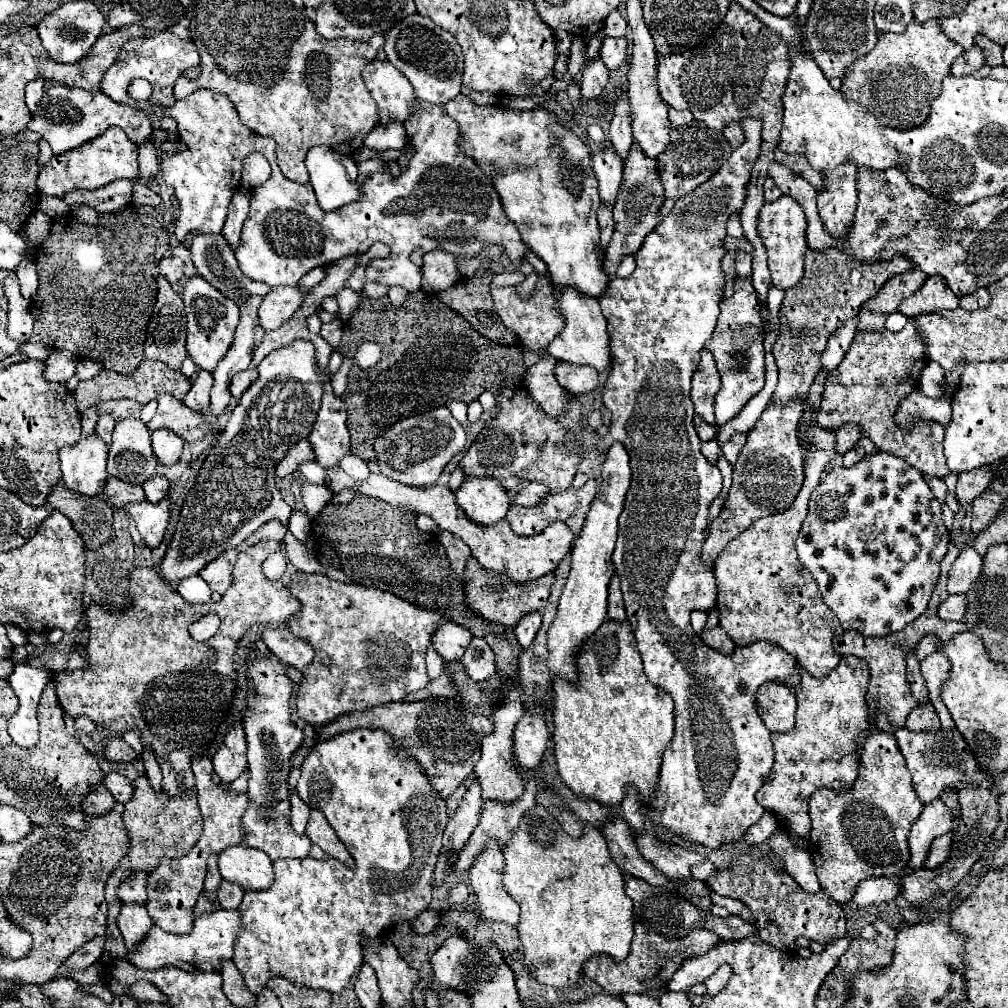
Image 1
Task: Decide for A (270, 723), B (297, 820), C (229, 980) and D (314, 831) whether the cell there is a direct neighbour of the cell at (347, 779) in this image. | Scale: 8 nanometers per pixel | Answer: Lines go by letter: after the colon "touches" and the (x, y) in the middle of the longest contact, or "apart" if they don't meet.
A: touches (291, 857)
B: touches (302, 799)
C: touches (242, 977)
D: touches (340, 841)

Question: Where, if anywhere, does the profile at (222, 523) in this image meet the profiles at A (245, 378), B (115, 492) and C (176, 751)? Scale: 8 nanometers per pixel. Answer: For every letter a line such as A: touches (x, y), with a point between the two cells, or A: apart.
A: touches (250, 384)
B: apart
C: touches (265, 523)

